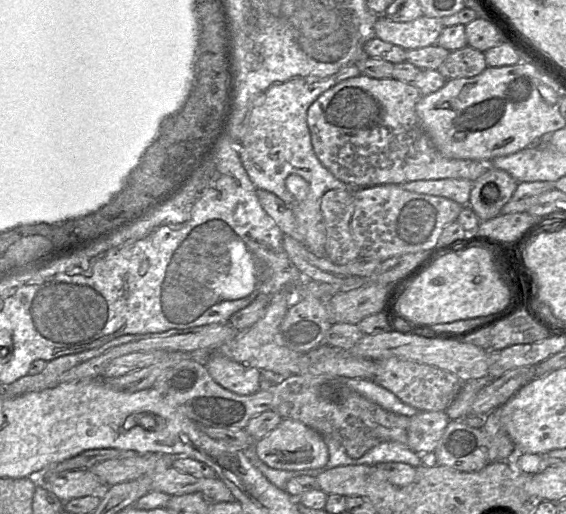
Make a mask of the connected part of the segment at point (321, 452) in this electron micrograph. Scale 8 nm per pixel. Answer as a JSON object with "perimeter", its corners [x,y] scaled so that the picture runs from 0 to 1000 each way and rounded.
{"perimeter":[[[498,815],[491,829],[465,852],[451,858],[456,889],[477,911],[495,914],[535,914],[565,911],[580,899],[580,872],[571,850],[530,819]]]}

